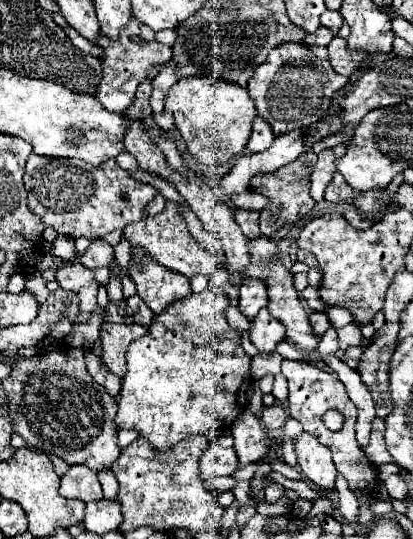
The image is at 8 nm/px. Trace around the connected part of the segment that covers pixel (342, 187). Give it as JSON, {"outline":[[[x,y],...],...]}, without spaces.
{"outline":[[[337,173],[325,189],[325,201],[327,203],[347,203],[353,199],[353,193],[355,191],[345,183],[343,175]]]}

